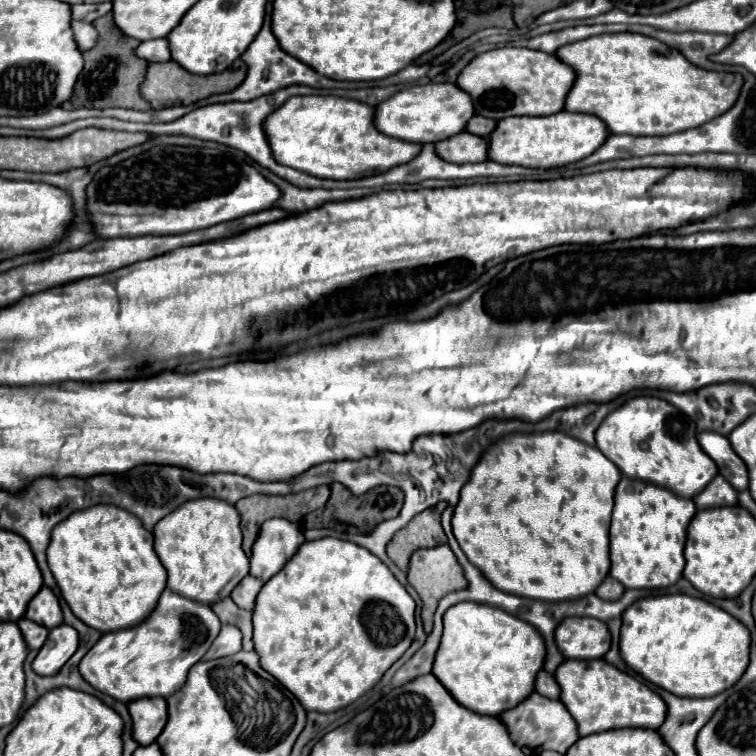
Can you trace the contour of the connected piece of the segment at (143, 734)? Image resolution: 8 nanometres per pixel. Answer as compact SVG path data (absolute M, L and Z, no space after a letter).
M164 697L136 699L128 705L128 709L134 723L134 739L140 745L152 745L168 721L166 699Z

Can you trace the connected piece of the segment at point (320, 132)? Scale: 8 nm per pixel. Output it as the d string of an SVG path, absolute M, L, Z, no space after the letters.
M334 95L292 97L266 119L264 129L266 129L268 141L272 145L272 151L274 151L274 157L278 163L300 169L308 175L326 177L326 179L362 179L368 175L384 173L390 167L412 161L422 149L420 143L400 141L400 139L394 139L394 137L388 137L388 135L376 131L374 107L354 101L354 99L344 99L344 97L334 97Z

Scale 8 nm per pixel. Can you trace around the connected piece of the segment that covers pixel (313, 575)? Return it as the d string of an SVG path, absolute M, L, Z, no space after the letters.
M334 537L306 541L302 545L302 549L282 567L282 571L276 573L270 581L266 581L264 591L260 591L260 599L256 599L256 607L254 607L254 651L260 655L260 663L264 663L264 669L270 671L270 675L276 675L276 679L280 679L280 683L284 683L284 687L288 687L300 699L300 703L304 703L306 711L320 711L320 713L338 711L338 709L354 703L366 691L370 691L382 679L382 675L390 669L390 665L396 663L404 655L404 651L414 641L414 633L416 633L414 611L416 611L416 603L410 597L410 593L390 573L390 569L380 559L376 559L376 555L372 555L368 549L364 549L356 543L350 543L350 541L334 539Z

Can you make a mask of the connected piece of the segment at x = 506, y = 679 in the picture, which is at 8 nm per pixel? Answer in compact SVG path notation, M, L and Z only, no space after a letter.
M456 603L444 615L444 635L440 649L436 653L432 673L452 691L458 703L464 703L470 711L482 715L500 715L502 711L514 709L520 705L532 691L538 671L544 667L546 645L542 635L530 623L506 613L504 609L496 609L482 603Z

